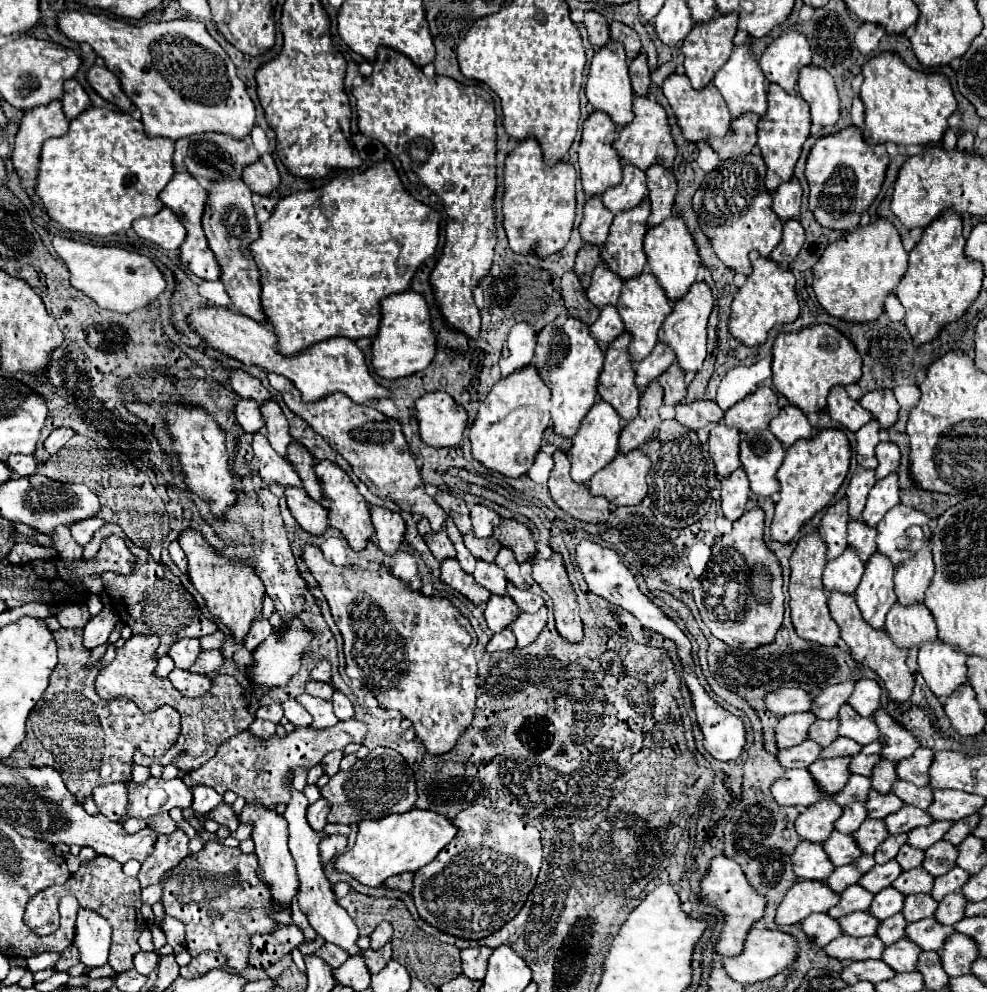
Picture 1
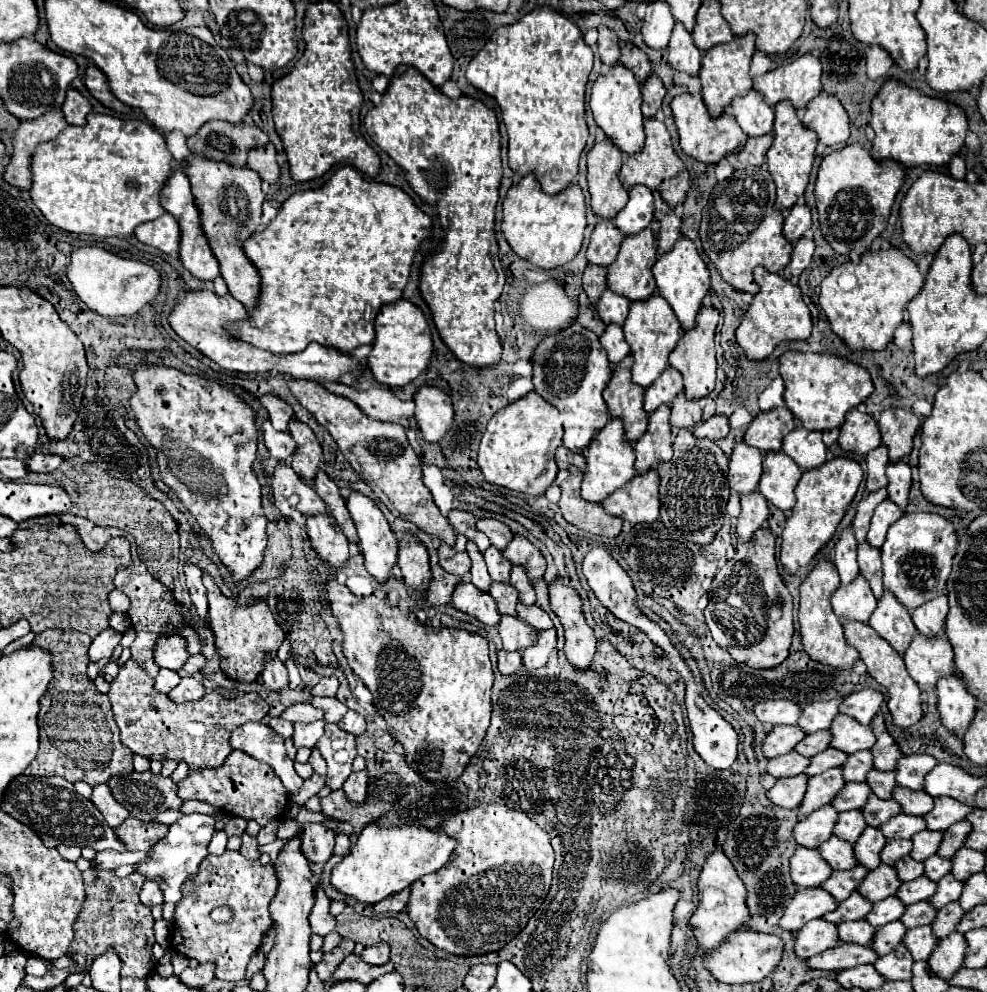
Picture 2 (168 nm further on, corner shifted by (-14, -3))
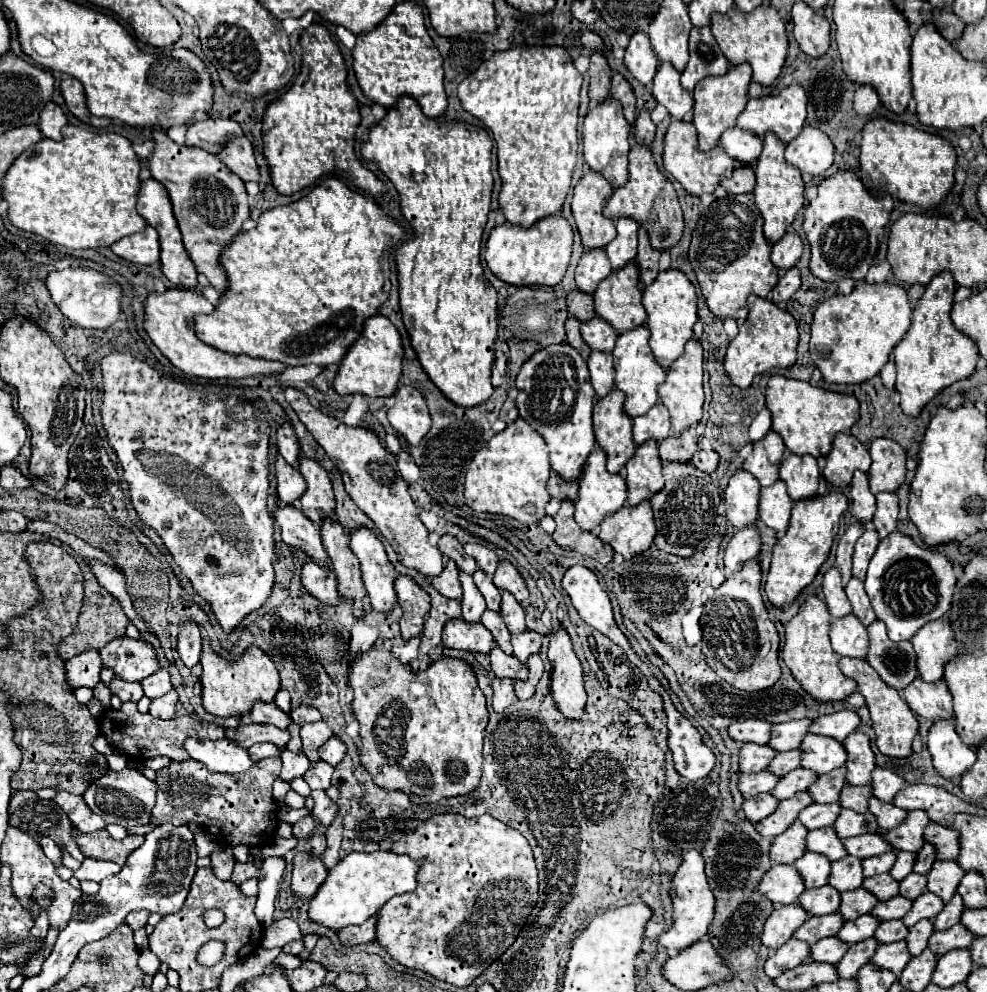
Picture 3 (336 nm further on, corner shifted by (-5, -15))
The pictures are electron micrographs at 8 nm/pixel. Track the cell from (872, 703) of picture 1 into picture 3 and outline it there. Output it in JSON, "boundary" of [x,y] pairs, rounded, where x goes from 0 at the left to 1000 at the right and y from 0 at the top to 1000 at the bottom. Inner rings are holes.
{"boundary":[[[851,715],[843,721],[833,721],[825,727],[825,731],[821,733],[821,739],[829,739],[829,741],[837,741],[837,743],[845,743],[849,747],[857,745],[857,741],[861,741],[863,737],[867,737],[871,733],[871,721],[867,717],[861,715]]]}

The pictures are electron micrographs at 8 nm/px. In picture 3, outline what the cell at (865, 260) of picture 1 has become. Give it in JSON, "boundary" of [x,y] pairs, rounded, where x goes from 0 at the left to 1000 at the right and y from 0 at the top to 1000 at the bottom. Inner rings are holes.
{"boundary":[[[867,283],[867,289],[859,297],[843,297],[825,314],[821,356],[825,368],[833,374],[833,380],[841,386],[873,386],[892,376],[894,368],[902,362],[906,348],[916,340],[922,330],[924,309],[920,305],[918,291],[908,285],[877,285]]]}

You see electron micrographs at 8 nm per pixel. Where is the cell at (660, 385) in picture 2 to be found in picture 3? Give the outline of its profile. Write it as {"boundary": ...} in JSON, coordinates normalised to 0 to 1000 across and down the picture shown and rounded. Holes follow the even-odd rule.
{"boundary":[[[665,406],[655,418],[642,420],[642,447],[648,449],[657,443],[671,445],[679,439],[679,418],[671,406]]]}

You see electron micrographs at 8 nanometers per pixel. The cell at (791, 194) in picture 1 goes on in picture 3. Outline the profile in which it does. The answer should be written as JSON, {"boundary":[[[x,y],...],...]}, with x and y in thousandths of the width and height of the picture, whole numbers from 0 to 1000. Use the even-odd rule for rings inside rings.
{"boundary":[[[798,231],[798,235],[786,247],[782,247],[782,265],[790,271],[804,269],[811,257],[813,257],[813,241],[804,231]]]}

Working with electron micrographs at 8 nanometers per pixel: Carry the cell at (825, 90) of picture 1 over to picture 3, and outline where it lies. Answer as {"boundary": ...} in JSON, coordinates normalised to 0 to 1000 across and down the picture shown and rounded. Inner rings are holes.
{"boundary":[[[815,126],[811,136],[796,146],[796,162],[823,178],[833,176],[845,164],[845,154],[847,148],[841,138],[821,126]]]}

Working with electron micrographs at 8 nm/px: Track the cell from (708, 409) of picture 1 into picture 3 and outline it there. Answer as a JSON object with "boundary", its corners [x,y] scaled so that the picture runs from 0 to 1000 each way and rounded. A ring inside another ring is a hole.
{"boundary":[[[707,453],[703,457],[701,467],[713,477],[721,477],[727,471],[727,457],[721,455],[721,453]]]}

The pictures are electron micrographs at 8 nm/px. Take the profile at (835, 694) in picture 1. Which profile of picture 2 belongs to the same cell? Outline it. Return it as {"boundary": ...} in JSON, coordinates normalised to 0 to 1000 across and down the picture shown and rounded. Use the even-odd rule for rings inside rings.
{"boundary":[[[842,705],[842,707],[830,707],[830,709],[822,709],[814,715],[807,731],[812,733],[812,737],[816,739],[826,739],[832,735],[838,735],[842,731],[842,725],[850,719],[850,709],[854,705]]]}

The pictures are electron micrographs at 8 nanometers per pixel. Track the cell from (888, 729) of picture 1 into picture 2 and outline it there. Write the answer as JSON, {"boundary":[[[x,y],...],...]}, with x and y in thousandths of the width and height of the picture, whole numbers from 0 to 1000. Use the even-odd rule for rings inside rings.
{"boundary":[[[889,719],[884,729],[882,729],[882,735],[889,743],[887,751],[882,753],[882,759],[884,759],[884,773],[889,777],[907,777],[907,769],[911,763],[915,763],[915,759],[911,757],[909,749],[903,745],[903,741],[899,739],[897,735],[897,729],[895,729],[895,721]]]}

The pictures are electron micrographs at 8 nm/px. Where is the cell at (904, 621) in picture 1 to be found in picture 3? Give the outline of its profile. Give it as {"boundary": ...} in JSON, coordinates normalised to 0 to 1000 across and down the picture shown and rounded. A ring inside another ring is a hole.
{"boundary":[[[930,682],[926,689],[922,689],[922,693],[916,693],[912,701],[928,721],[942,727],[963,725],[967,721],[965,701],[954,684],[950,689],[938,689],[934,682]]]}

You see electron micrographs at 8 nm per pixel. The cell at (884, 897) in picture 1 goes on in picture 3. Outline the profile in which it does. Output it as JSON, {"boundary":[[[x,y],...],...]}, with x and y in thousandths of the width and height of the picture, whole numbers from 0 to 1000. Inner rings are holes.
{"boundary":[[[877,920],[877,922],[873,922],[873,924],[865,926],[865,928],[857,928],[857,932],[851,936],[849,945],[853,949],[861,951],[861,953],[871,951],[871,949],[875,949],[879,945],[886,945],[886,939],[890,936],[890,930],[892,928],[886,926],[886,922]]]}

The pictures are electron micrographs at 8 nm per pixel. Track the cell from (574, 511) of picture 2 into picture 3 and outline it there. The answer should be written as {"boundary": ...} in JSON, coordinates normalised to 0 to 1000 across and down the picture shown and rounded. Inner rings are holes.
{"boundary":[[[571,503],[567,515],[561,519],[563,525],[563,535],[561,535],[561,545],[567,551],[578,551],[590,559],[596,559],[610,570],[618,568],[622,561],[622,553],[614,547],[610,547],[600,535],[590,535],[586,527],[580,521],[580,505]]]}

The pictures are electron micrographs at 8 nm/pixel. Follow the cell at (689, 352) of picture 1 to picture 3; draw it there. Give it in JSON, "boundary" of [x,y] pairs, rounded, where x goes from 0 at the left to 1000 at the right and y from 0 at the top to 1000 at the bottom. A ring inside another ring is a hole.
{"boundary":[[[699,342],[695,346],[693,358],[687,360],[679,370],[675,384],[667,390],[667,398],[671,406],[679,414],[679,424],[681,424],[681,436],[689,439],[693,432],[699,428],[707,426],[711,422],[711,406],[713,406],[713,392],[711,392],[711,348],[705,342]]]}

